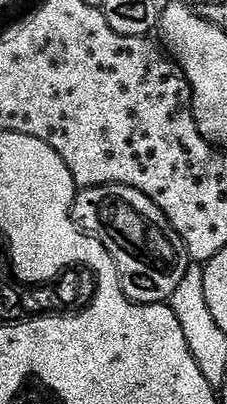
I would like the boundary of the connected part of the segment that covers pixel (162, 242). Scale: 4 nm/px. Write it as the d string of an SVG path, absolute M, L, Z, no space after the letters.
M100 185L81 189L73 201L73 222L82 233L87 233L99 243L103 243L115 263L125 296L139 305L168 302L175 287L179 287L179 282L183 280L183 275L187 275L191 262L183 239L171 227L167 215L163 215L163 211L159 211L159 207L155 207L155 203L151 203L151 199L147 199L147 195L137 189L126 185Z

